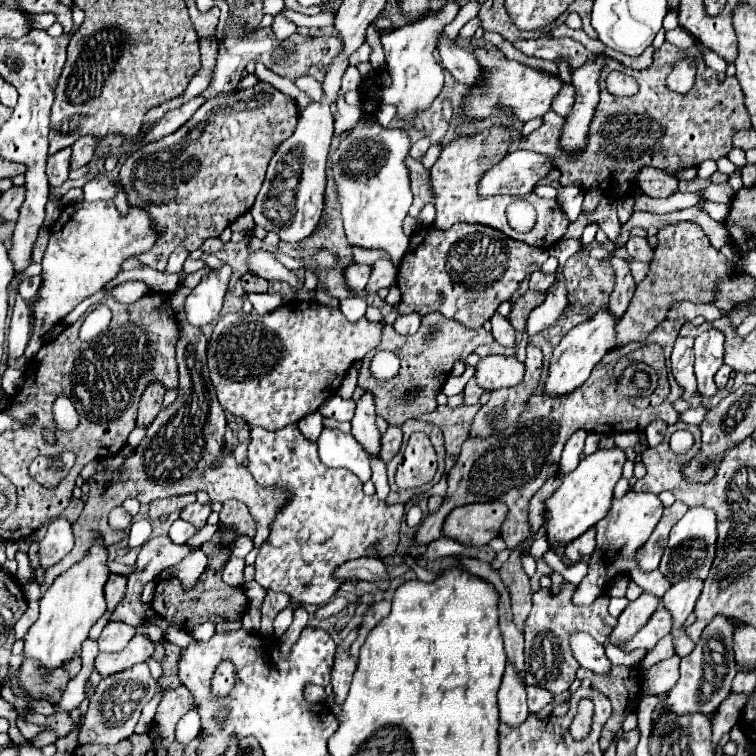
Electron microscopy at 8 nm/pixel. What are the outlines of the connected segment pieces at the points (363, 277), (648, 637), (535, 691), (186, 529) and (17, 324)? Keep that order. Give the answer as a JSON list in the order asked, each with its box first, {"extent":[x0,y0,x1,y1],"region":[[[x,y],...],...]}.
[{"extent":[345,264,373,292],"region":[[[353,264],[351,268],[347,268],[345,278],[347,278],[349,288],[355,290],[355,292],[359,292],[361,288],[365,288],[371,270],[373,270],[373,264]]]},{"extent":[617,608,671,652],"region":[[[657,608],[655,614],[649,618],[649,622],[627,642],[619,642],[617,646],[623,652],[633,652],[637,648],[643,650],[651,650],[663,636],[667,636],[671,632],[671,616],[667,612],[663,612],[663,608]]]},{"extent":[527,686,553,710],"region":[[[527,686],[527,704],[529,710],[541,710],[553,700],[553,694],[539,686]]]},{"extent":[169,520,197,544],"region":[[[175,520],[175,522],[171,524],[171,528],[169,528],[169,538],[171,538],[171,542],[175,542],[175,544],[183,544],[183,542],[187,542],[195,532],[197,532],[195,526],[191,526],[189,522]]]},{"extent":[7,296,31,358],"region":[[[17,296],[15,308],[13,308],[13,318],[9,324],[9,338],[7,338],[7,358],[19,358],[23,356],[27,342],[31,334],[31,324],[29,324],[29,306],[27,302]]]}]

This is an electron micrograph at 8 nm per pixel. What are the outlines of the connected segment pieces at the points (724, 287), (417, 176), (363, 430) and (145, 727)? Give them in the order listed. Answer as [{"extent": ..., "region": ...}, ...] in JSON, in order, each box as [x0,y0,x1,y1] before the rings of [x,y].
[{"extent":[713,274,755,314],"region":[[[737,274],[733,280],[727,280],[719,286],[717,290],[717,300],[713,302],[721,312],[733,314],[737,310],[737,304],[747,304],[753,300],[755,294],[755,284],[751,276]]]},{"extent":[407,156,433,218],"region":[[[409,156],[407,168],[409,168],[409,180],[411,180],[411,192],[413,192],[413,204],[411,204],[409,214],[413,218],[417,218],[423,204],[433,202],[433,190],[429,186],[429,172],[423,168],[423,164],[419,160],[413,160]]]},{"extent":[351,392,381,458],"region":[[[365,392],[361,396],[361,400],[357,402],[357,410],[355,410],[355,418],[351,420],[351,434],[355,436],[355,440],[363,446],[363,450],[375,458],[379,458],[381,452],[381,432],[375,424],[375,406],[373,406],[373,396],[369,392]]]},{"extent":[135,687,165,734],"region":[[[158,687],[154,697],[149,704],[143,708],[141,718],[139,718],[139,722],[137,722],[137,728],[135,728],[135,734],[145,734],[145,732],[149,732],[151,720],[153,720],[153,716],[155,716],[155,710],[158,708],[163,692],[165,692],[165,690],[161,690],[161,688]]]}]

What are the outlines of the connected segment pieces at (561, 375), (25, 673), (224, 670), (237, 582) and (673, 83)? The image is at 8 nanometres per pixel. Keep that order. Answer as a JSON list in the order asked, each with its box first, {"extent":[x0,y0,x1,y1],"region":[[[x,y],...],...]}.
[{"extent":[543,310,615,396],"region":[[[599,310],[591,320],[575,326],[567,336],[563,336],[559,346],[553,350],[543,394],[545,396],[567,396],[567,394],[575,392],[575,388],[579,388],[589,378],[591,370],[599,364],[599,360],[613,348],[615,348],[613,316],[611,316],[611,312]]]},{"extent":[18,660,71,704],"region":[[[25,660],[22,663],[18,674],[19,686],[35,700],[49,700],[51,704],[57,704],[63,696],[65,686],[69,684],[71,676],[65,670],[54,670],[47,675],[46,679],[41,678],[35,660]]]},{"extent":[213,664,235,698],"region":[[[223,664],[223,666],[217,668],[217,672],[213,676],[213,692],[215,692],[216,698],[226,698],[229,694],[231,684],[235,682],[231,674],[233,674],[233,670],[231,670],[229,664]]]},{"extent":[223,558,245,586],"region":[[[231,558],[223,570],[223,582],[229,586],[241,586],[243,584],[243,568],[245,568],[245,560]]]},{"extent":[667,58,695,94],"region":[[[681,58],[667,77],[667,88],[679,94],[687,94],[693,88],[695,72],[695,58]]]}]

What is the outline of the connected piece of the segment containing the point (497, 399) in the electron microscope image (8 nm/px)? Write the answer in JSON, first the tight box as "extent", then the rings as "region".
{"extent":[471,344,541,438],"region":[[[527,344],[527,366],[521,384],[491,392],[489,402],[481,406],[473,420],[471,436],[487,438],[493,432],[501,430],[503,426],[513,424],[519,418],[519,412],[525,410],[527,398],[537,388],[539,376],[541,376],[541,350],[533,344]]]}

